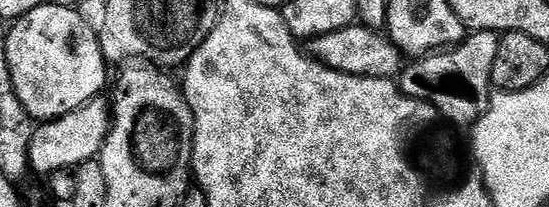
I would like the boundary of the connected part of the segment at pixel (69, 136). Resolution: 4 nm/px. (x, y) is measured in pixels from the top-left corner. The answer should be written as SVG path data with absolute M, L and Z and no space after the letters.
M98 98L92 100L90 104L84 104L79 110L75 110L71 114L61 116L58 120L47 120L38 123L33 129L33 137L31 138L31 146L29 147L29 166L34 173L51 178L56 172L67 172L76 170L82 164L94 158L100 157L101 147L105 141L105 135L109 133L109 125L111 123L111 108L108 103L104 104L104 99Z

